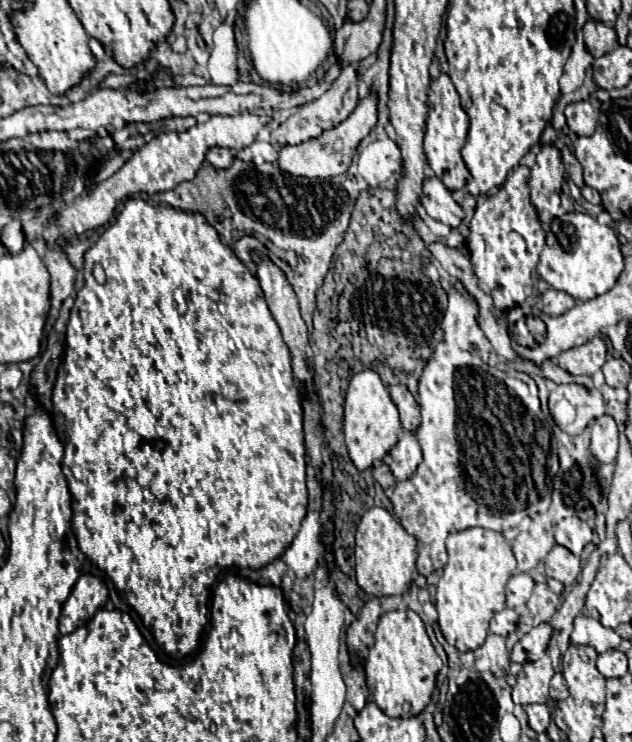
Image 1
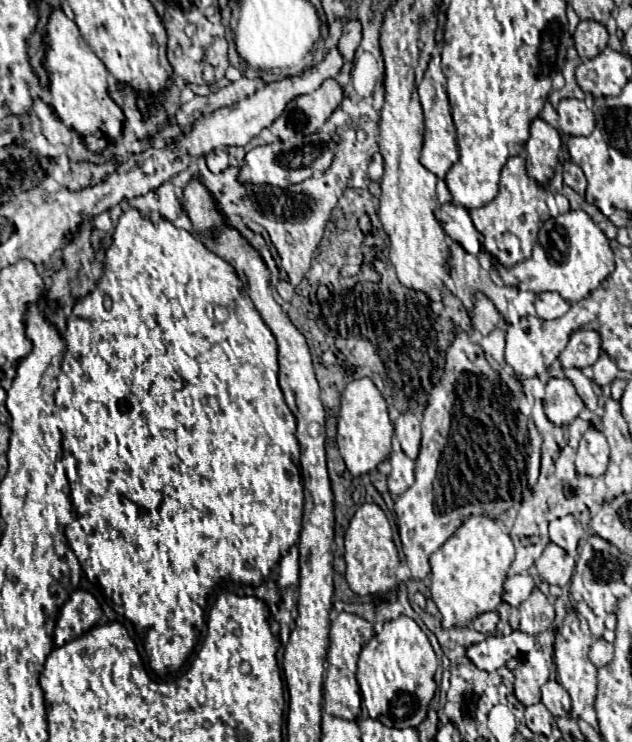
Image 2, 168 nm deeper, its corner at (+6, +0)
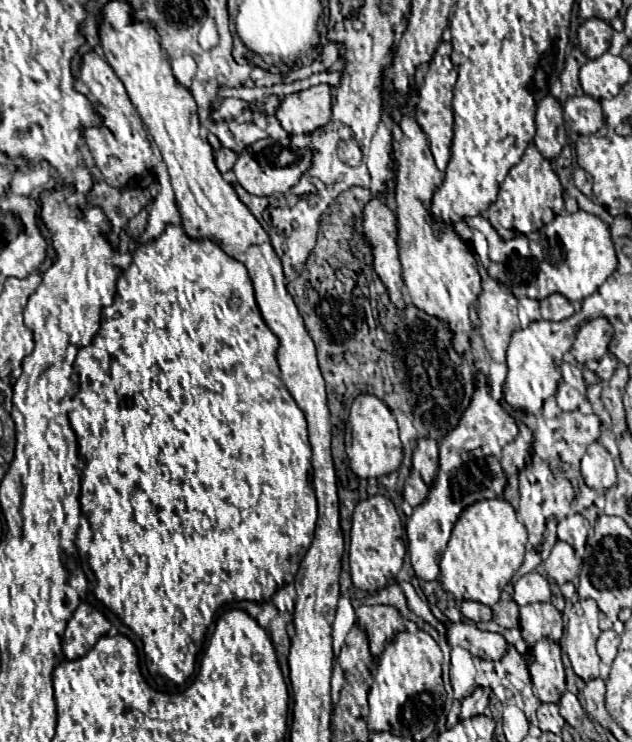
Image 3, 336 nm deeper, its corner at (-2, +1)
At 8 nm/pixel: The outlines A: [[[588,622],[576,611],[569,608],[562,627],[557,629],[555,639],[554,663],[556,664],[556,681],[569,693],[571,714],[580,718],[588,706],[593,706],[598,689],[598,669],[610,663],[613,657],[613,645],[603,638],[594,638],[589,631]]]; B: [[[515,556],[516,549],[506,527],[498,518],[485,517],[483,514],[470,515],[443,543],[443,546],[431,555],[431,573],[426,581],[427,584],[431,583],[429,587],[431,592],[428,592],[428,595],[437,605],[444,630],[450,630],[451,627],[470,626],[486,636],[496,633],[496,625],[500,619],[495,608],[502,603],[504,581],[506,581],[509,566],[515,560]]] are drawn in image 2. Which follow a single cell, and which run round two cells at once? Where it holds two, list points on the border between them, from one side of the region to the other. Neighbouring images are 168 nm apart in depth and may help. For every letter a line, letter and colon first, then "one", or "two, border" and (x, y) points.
A: two, border (595, 639), (591, 643), (587, 655), (597, 670)
B: two, border (494, 611), (490, 610), (479, 614), (470, 623), (470, 626)

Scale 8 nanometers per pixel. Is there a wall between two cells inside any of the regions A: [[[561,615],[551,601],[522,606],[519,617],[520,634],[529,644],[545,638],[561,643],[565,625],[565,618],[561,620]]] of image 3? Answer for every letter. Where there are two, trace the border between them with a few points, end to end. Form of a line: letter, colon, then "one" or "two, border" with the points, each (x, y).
A: one

